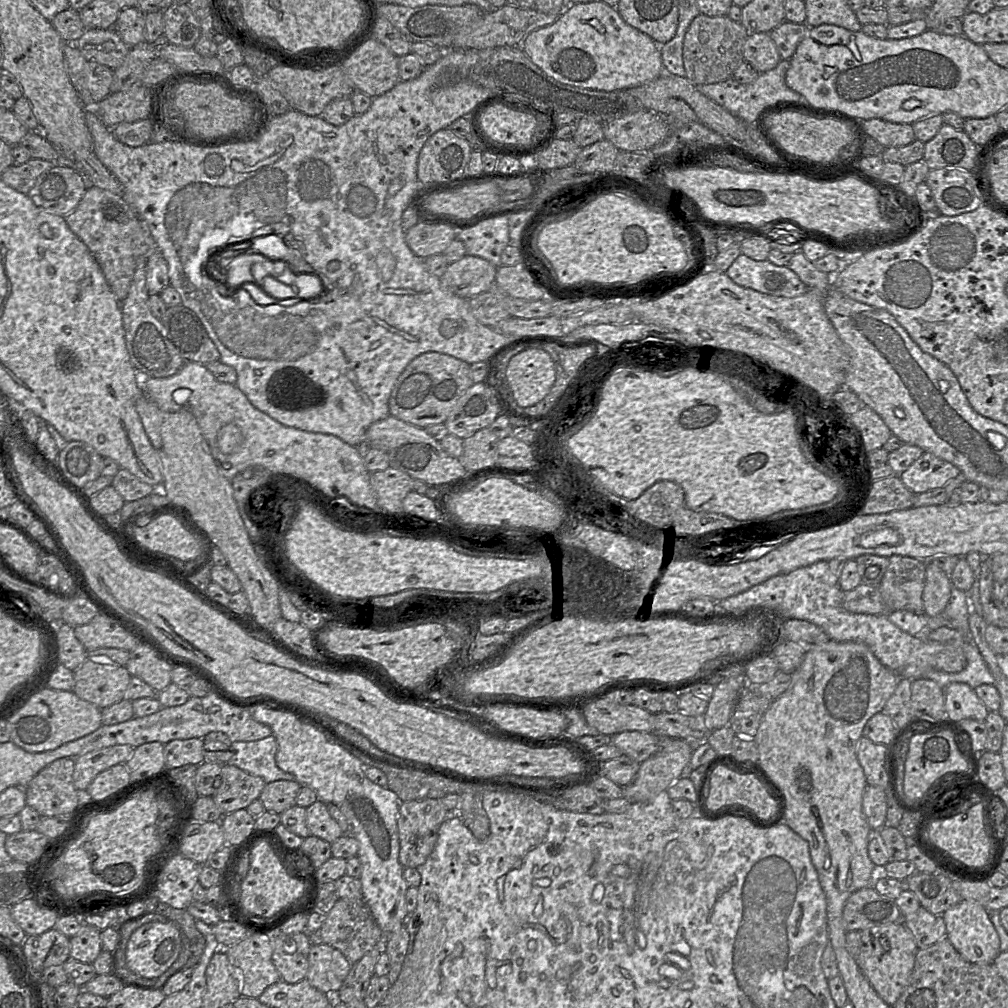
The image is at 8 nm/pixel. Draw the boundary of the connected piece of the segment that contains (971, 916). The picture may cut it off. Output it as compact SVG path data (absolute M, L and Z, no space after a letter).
M962 900L946 910L942 917L946 926L946 937L960 956L974 964L992 964L1000 951L1000 939L991 921L991 913L976 902Z

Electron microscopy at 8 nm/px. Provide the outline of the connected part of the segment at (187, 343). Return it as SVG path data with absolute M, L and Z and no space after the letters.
M183 305L167 307L160 322L167 331L167 336L178 349L185 361L199 364L208 364L220 360L220 354L215 344L210 339L198 316Z

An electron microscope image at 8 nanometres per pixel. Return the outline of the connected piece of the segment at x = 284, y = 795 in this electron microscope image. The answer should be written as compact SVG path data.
M277 780L265 785L259 799L266 811L281 814L296 805L301 787L297 781Z

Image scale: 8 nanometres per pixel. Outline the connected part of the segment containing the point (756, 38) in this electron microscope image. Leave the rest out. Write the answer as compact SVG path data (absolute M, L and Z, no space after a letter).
M769 33L750 34L743 45L743 57L759 73L774 69L781 60Z

